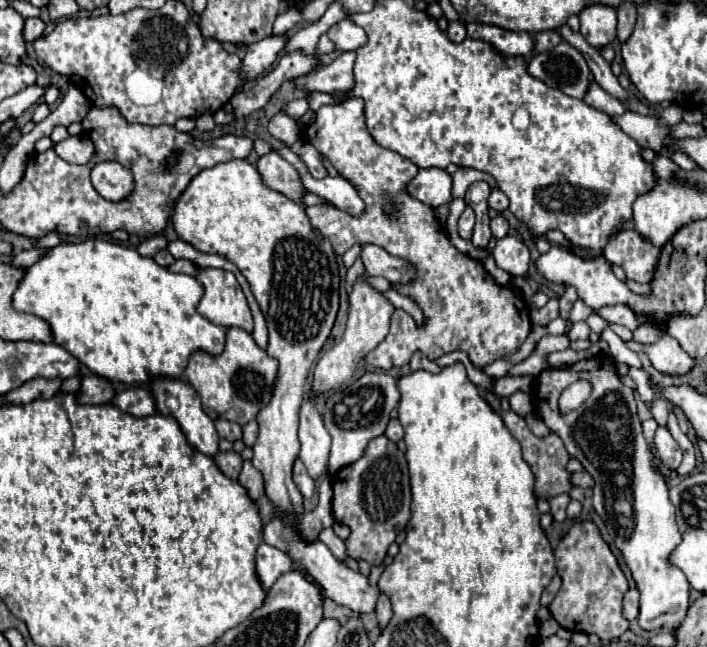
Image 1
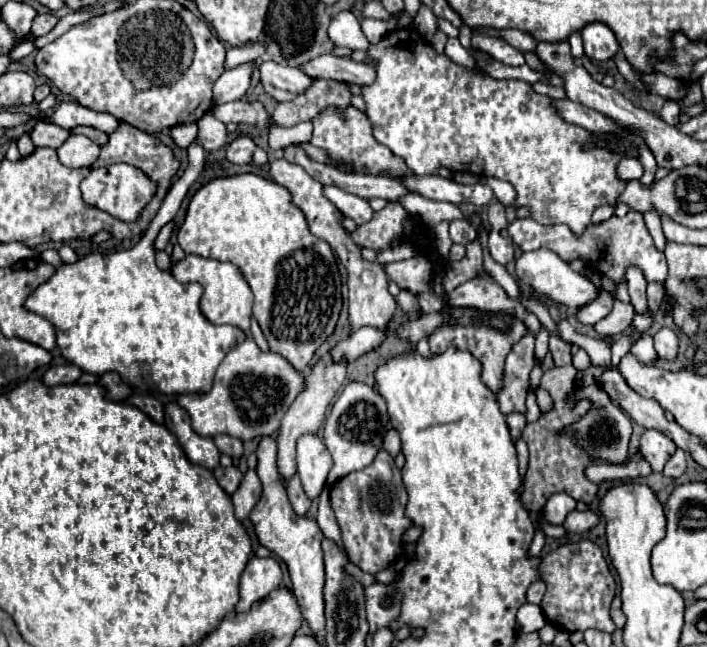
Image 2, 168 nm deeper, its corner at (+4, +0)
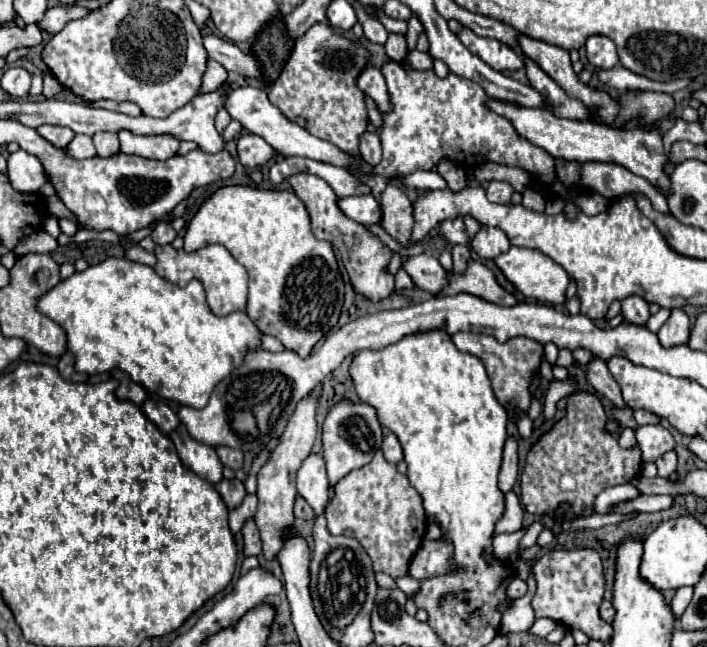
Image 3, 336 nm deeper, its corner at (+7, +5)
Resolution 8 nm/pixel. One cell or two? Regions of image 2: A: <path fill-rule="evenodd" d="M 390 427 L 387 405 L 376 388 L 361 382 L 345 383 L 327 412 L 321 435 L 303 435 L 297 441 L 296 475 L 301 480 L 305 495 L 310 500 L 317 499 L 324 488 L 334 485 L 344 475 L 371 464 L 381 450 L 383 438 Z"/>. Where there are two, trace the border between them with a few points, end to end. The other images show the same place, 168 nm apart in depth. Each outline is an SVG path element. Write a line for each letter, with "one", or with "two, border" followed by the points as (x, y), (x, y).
A: two, border (321, 435), (322, 443), (332, 459), (332, 466), (325, 482), (327, 486)

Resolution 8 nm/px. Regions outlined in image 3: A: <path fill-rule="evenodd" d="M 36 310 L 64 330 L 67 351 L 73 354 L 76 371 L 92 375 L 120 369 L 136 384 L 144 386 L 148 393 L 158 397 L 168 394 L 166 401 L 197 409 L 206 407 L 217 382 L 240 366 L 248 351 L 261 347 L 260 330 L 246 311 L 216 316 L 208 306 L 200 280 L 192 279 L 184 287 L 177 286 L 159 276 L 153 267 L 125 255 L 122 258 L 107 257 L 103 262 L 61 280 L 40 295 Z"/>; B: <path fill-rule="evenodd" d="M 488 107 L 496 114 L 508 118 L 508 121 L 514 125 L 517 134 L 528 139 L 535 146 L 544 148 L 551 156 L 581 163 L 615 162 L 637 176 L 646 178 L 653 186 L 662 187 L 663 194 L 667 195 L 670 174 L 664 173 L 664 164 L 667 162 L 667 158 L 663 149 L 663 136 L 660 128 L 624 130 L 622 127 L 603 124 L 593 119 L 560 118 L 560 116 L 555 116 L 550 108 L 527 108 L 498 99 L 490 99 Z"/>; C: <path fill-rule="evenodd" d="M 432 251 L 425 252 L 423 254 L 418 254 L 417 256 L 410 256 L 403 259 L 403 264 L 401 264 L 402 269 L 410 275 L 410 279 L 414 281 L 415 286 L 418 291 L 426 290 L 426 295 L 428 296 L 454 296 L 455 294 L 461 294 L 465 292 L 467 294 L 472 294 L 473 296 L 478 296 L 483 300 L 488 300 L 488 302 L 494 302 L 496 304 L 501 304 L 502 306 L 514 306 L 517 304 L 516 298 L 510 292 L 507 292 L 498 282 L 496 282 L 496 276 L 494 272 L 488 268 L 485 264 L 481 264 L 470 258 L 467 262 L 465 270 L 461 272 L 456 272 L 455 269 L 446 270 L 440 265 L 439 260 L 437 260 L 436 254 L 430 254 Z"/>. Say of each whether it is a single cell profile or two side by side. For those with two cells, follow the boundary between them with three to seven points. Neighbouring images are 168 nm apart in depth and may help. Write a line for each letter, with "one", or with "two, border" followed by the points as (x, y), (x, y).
A: one
B: one
C: two, border (447, 270), (444, 274), (444, 285), (437, 292), (437, 295)

